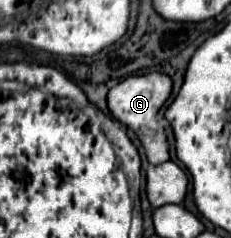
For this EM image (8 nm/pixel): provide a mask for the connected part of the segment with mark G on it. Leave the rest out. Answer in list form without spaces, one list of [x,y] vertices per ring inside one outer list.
[[[145,73],[145,75],[131,75],[131,77],[123,79],[107,95],[111,115],[117,121],[121,121],[127,129],[137,133],[137,137],[141,139],[141,143],[145,147],[145,153],[147,153],[147,159],[151,165],[159,165],[159,163],[165,163],[169,159],[169,139],[165,133],[165,127],[163,127],[161,107],[169,99],[171,91],[173,91],[173,79],[169,75]]]

